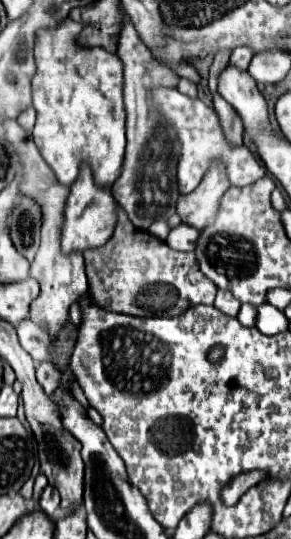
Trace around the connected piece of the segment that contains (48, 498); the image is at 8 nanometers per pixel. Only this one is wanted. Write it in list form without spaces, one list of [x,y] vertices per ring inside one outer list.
[[[46,486],[44,492],[42,492],[42,498],[40,498],[40,508],[42,508],[42,512],[46,516],[54,518],[56,510],[60,508],[60,494],[58,494],[58,490],[54,490],[52,486]]]

